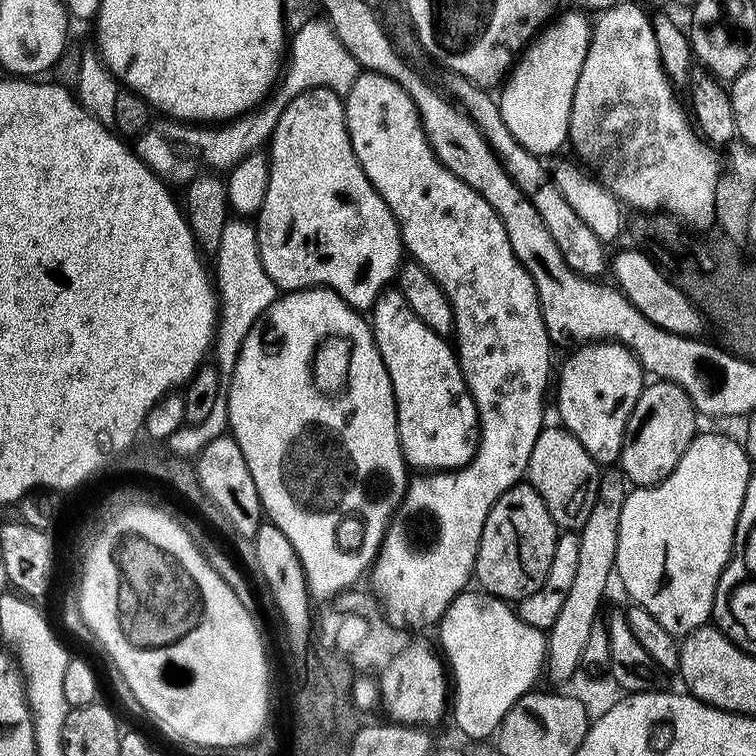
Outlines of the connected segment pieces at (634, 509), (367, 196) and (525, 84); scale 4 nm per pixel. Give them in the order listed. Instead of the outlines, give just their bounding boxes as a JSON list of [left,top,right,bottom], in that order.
[[614,431,754,638],[254,88,402,309],[498,10,590,158]]

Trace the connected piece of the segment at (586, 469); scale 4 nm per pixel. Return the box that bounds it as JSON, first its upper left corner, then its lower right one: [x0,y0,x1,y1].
[526,426,602,530]

